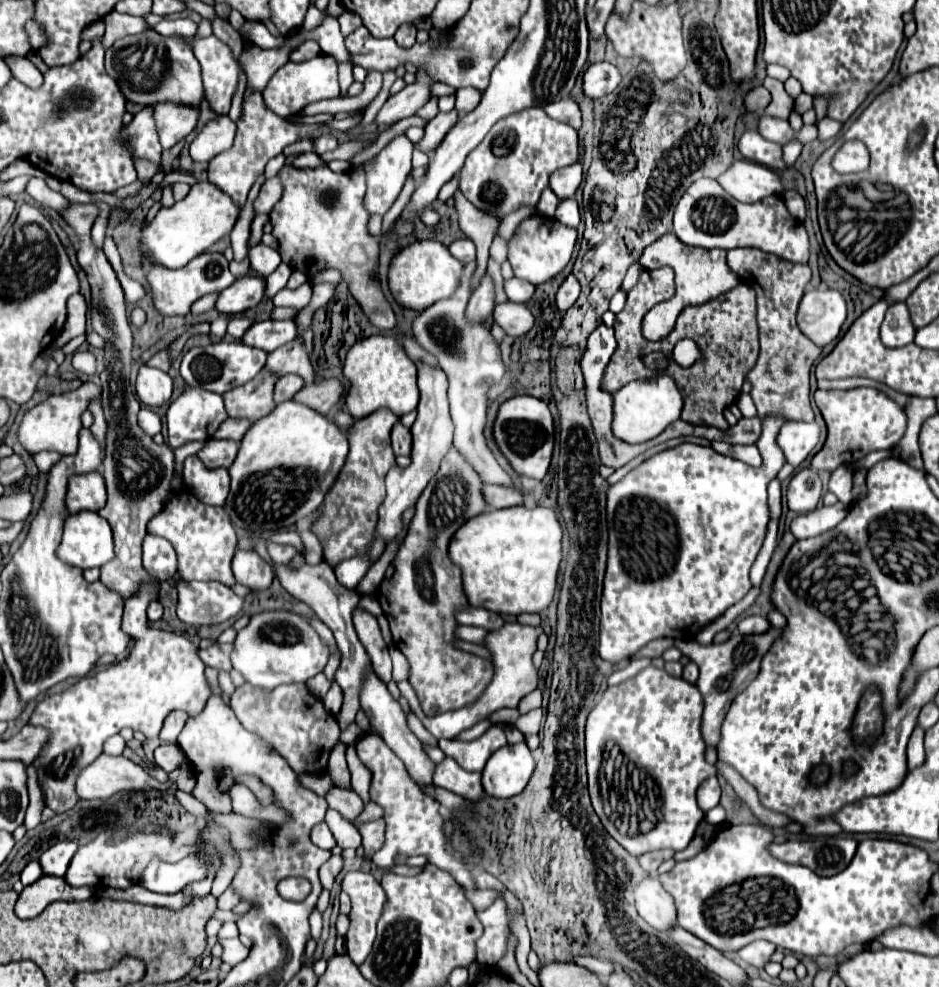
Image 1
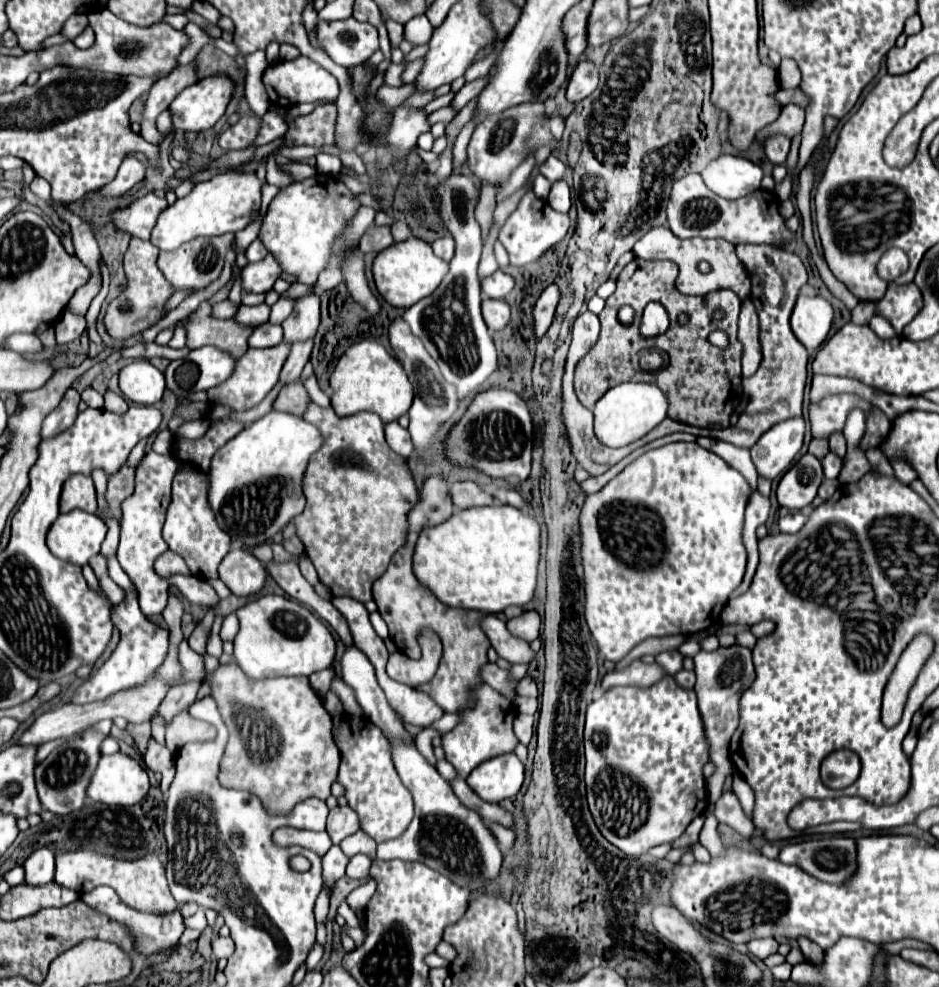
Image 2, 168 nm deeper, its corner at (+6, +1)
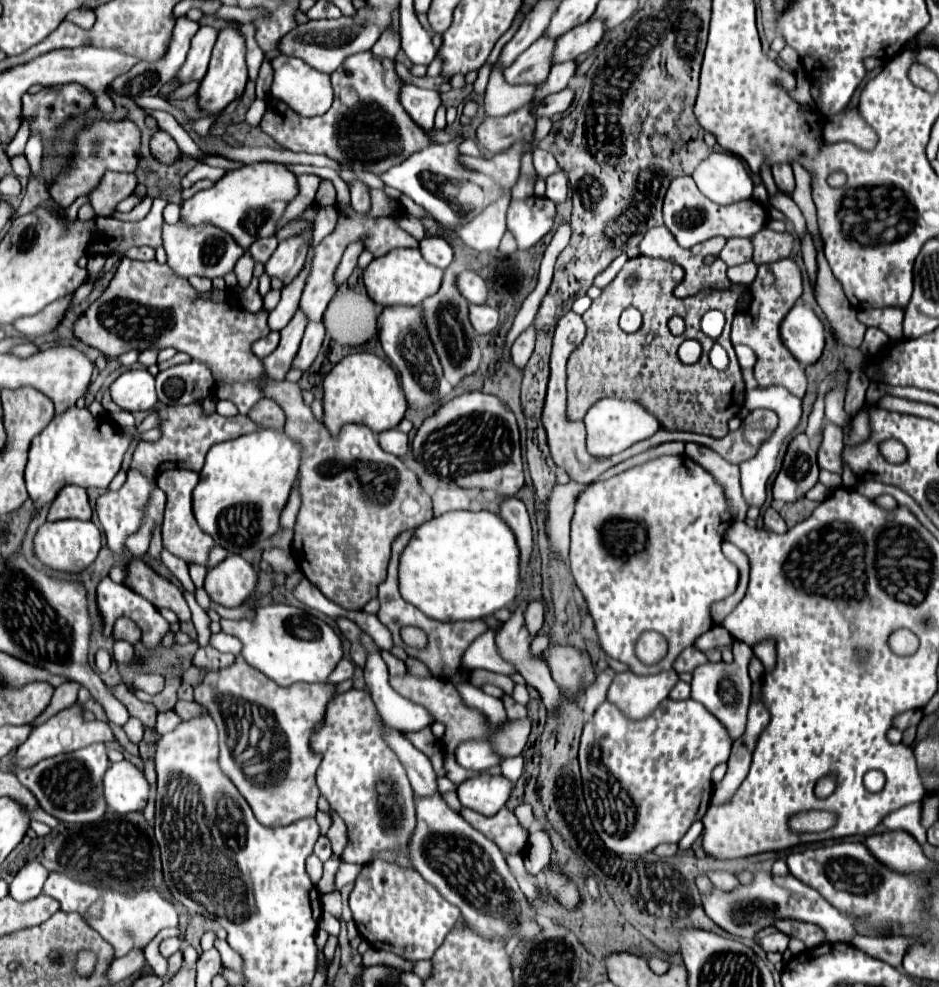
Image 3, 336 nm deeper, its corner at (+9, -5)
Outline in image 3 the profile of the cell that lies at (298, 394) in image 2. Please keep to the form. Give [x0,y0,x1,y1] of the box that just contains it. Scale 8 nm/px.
[248,399,284,429]

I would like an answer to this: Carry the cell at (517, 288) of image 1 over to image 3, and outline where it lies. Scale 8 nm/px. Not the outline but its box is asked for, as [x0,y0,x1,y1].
[456,271,488,305]

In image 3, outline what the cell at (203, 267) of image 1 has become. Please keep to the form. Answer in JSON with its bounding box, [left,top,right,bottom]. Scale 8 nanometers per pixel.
[162,223,242,277]

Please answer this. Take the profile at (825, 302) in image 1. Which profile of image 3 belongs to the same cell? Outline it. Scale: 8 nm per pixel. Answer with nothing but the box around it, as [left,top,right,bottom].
[780,303,824,365]

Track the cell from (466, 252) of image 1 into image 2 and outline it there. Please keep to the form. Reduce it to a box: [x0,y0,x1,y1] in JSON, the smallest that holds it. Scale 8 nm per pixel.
[433,235,455,261]

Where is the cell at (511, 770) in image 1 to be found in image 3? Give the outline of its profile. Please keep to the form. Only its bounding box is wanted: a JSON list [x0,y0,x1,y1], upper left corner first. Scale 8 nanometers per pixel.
[458,775,514,815]

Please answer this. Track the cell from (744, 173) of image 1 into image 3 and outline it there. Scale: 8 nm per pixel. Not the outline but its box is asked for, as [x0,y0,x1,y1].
[692,153,754,205]

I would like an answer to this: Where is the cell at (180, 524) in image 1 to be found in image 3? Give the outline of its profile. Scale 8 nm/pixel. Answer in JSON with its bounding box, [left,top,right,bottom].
[158,469,214,565]

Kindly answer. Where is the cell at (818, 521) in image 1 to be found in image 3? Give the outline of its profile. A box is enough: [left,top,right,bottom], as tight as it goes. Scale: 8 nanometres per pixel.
[764,507,788,533]

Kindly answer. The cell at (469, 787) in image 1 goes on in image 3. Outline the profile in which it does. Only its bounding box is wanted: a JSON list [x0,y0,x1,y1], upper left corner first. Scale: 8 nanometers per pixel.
[460,807,528,853]

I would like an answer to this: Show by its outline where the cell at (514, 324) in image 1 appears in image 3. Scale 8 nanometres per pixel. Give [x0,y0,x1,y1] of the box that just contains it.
[470,305,498,335]

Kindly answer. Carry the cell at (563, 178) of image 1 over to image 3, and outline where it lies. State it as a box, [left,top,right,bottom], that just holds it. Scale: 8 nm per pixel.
[534,149,560,179]

